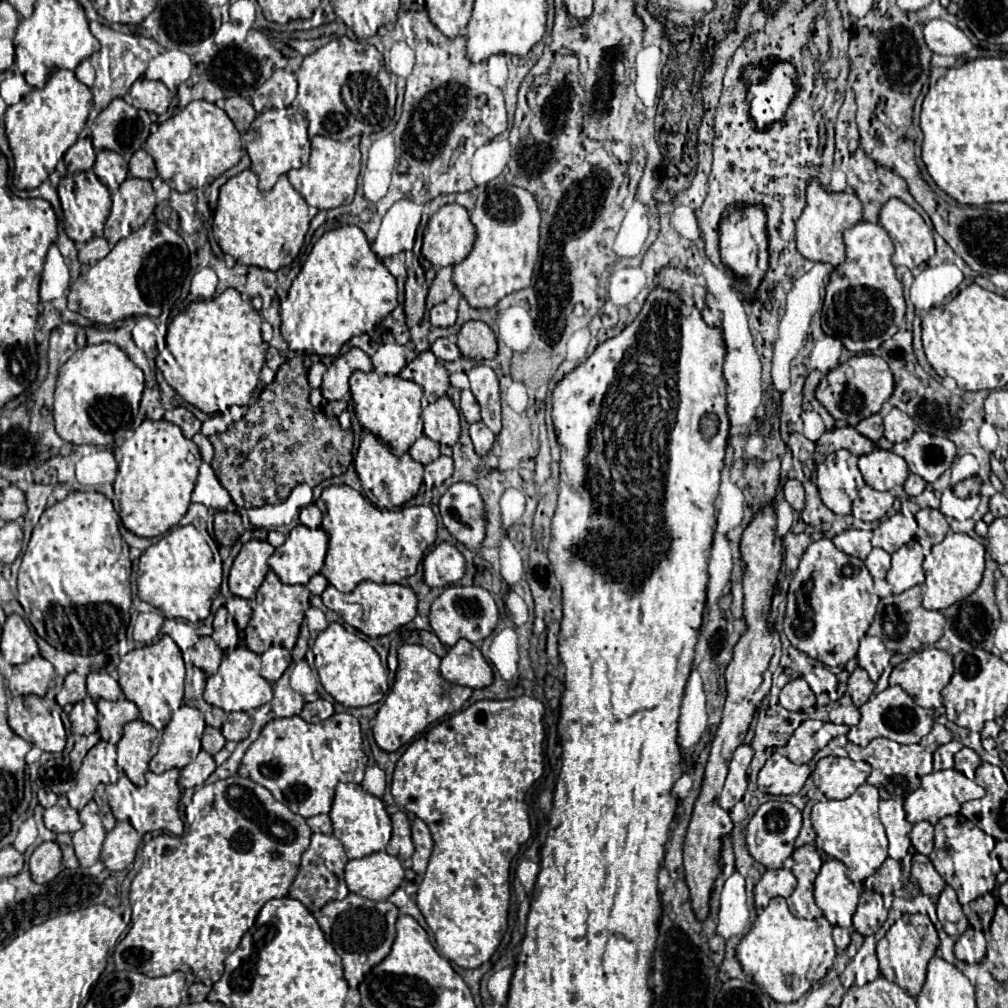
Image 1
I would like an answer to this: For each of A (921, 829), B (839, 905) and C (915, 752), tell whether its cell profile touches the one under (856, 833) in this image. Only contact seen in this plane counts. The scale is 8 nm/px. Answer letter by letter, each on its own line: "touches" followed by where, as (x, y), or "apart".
A: apart
B: touches (846, 871)
C: touches (874, 785)

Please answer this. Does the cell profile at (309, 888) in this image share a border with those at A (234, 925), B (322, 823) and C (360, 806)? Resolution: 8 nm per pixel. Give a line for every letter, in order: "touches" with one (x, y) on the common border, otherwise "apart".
A: touches (300, 863)
B: touches (322, 833)
C: touches (342, 844)

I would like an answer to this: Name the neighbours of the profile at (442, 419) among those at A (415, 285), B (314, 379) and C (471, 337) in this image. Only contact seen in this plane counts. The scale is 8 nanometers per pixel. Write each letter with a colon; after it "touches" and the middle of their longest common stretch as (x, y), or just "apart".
A: apart
B: apart
C: apart

